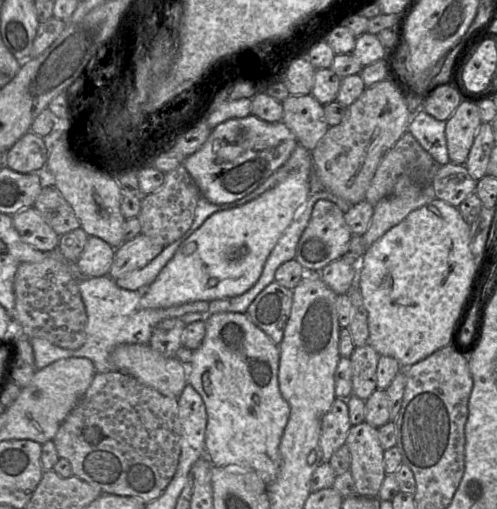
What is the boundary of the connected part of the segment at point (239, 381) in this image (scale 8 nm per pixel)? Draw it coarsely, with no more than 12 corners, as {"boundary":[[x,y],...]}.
{"boundary":[[215,313],[187,383],[213,466],[278,475],[279,346]]}

